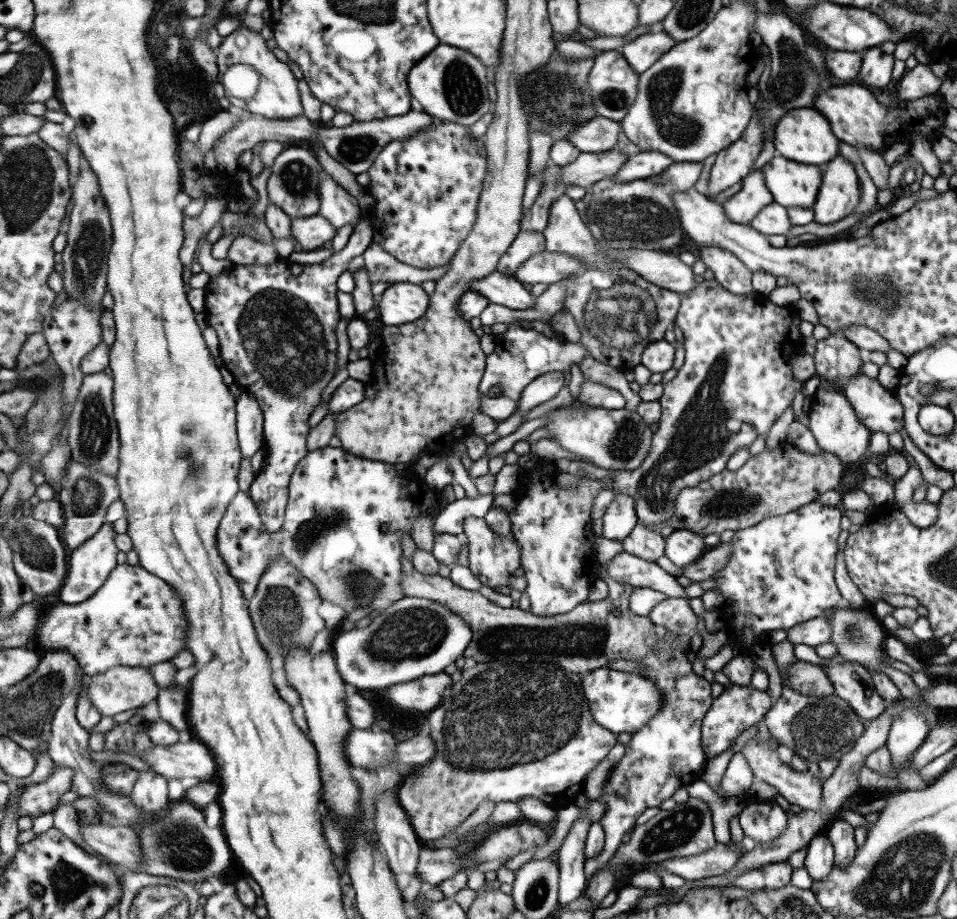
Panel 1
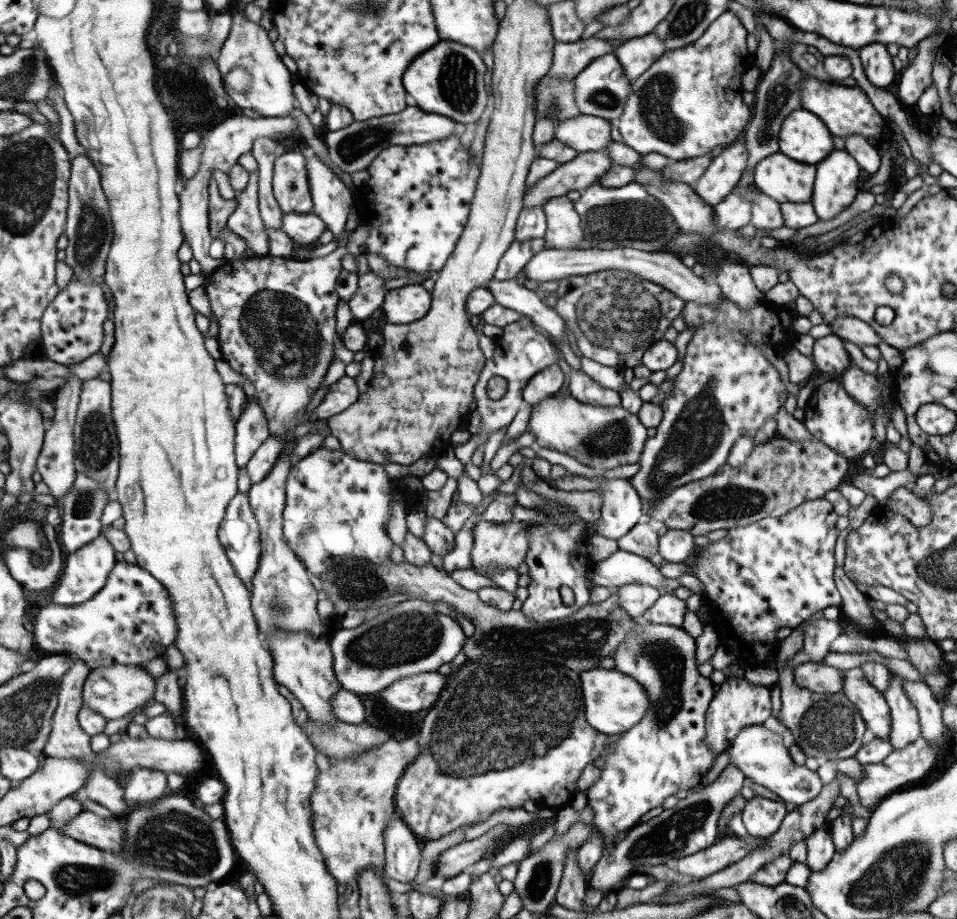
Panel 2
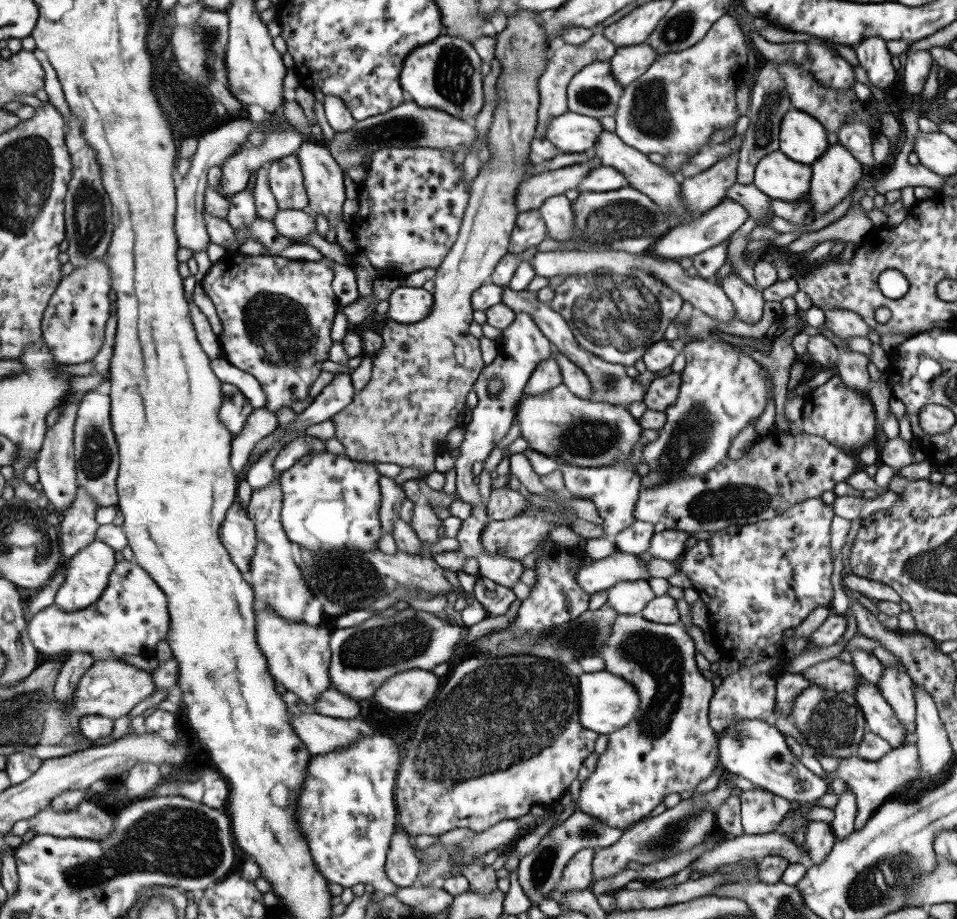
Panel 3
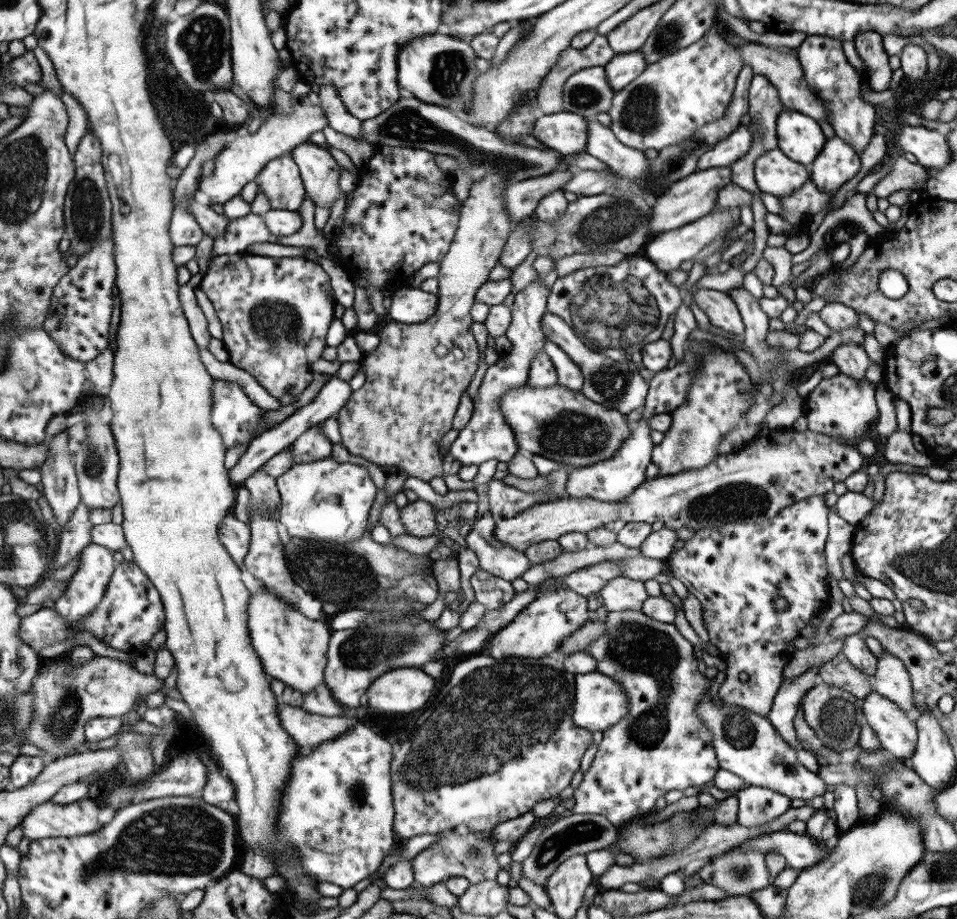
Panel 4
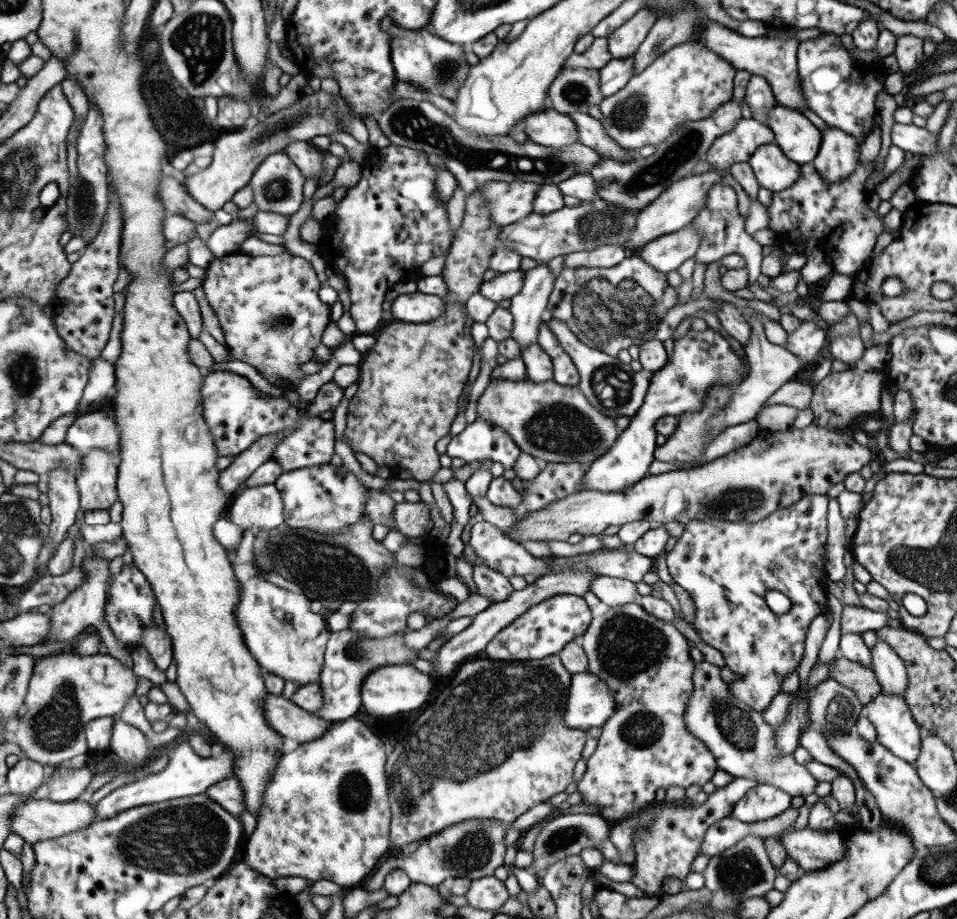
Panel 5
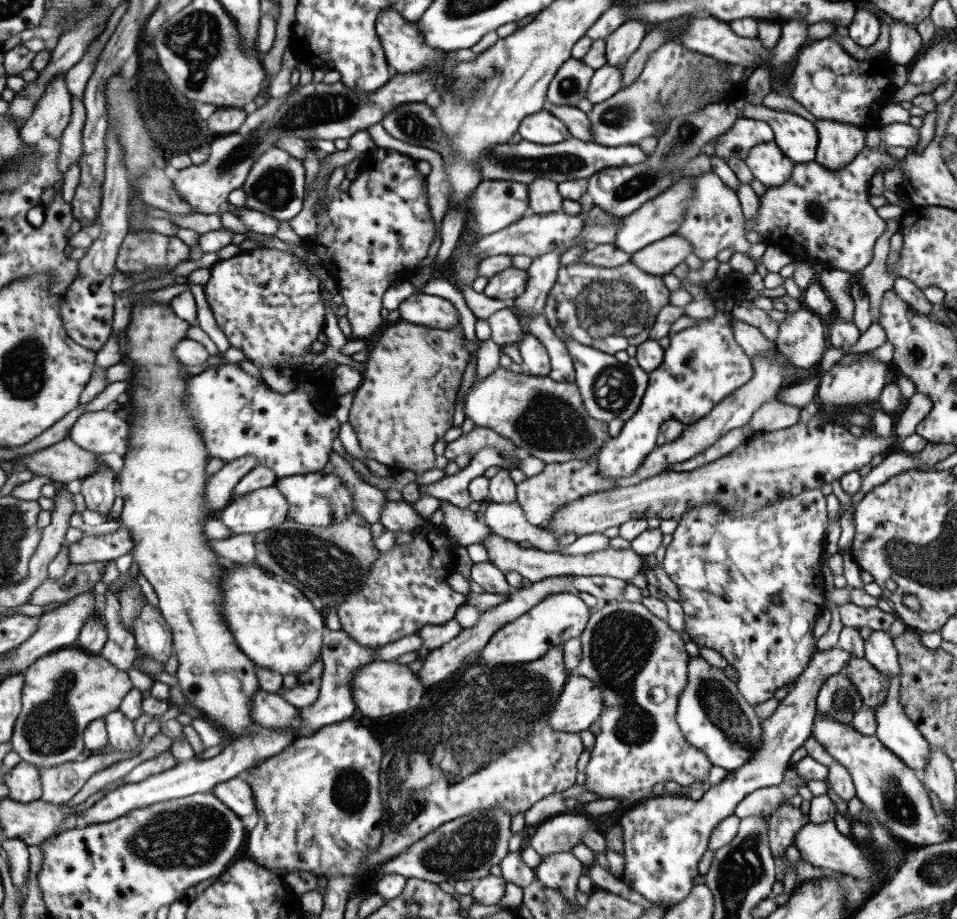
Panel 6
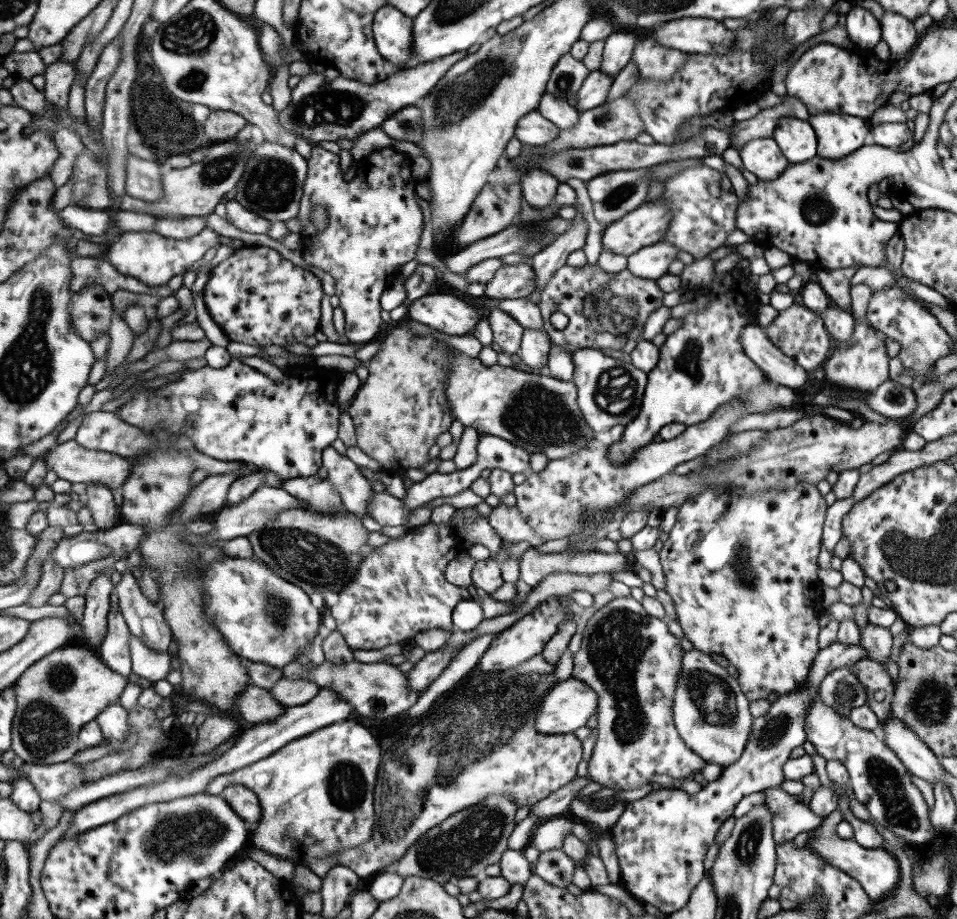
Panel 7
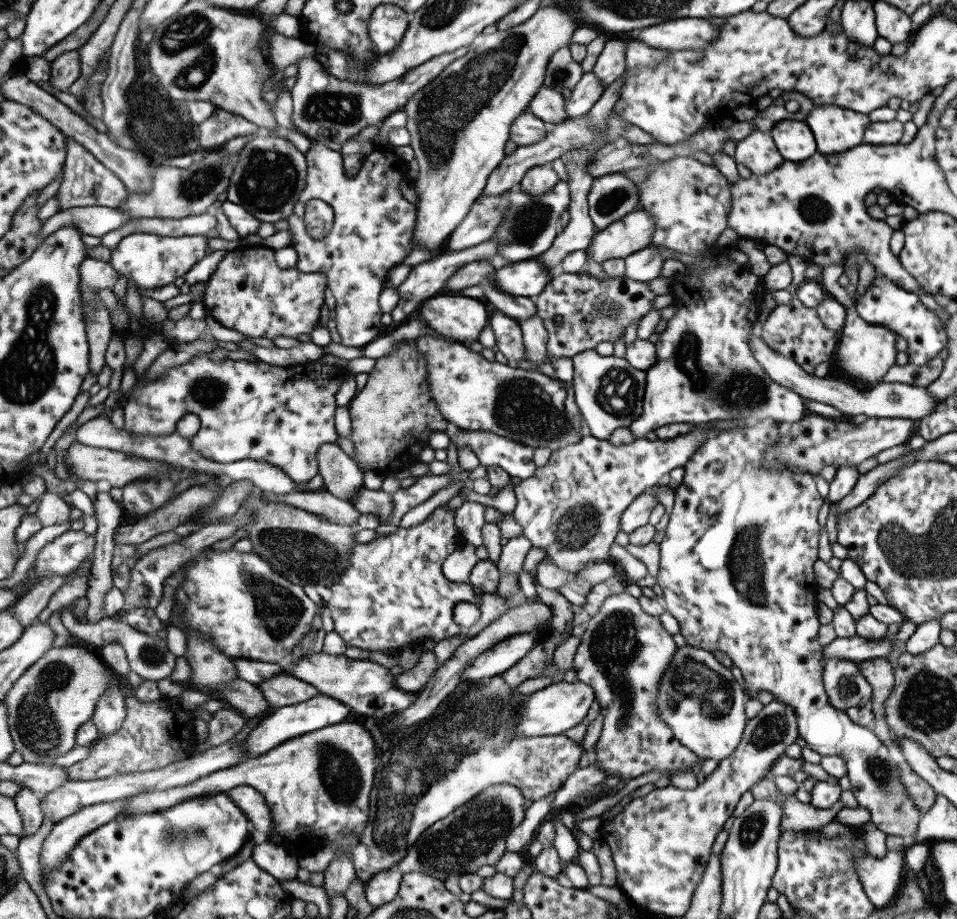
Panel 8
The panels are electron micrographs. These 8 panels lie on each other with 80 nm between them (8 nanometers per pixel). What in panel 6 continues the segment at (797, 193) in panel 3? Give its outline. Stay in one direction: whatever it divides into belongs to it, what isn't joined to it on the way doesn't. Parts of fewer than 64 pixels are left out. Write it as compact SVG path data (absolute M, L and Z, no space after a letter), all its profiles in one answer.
M771 140L750 148L742 163L764 187L783 184L794 165Z

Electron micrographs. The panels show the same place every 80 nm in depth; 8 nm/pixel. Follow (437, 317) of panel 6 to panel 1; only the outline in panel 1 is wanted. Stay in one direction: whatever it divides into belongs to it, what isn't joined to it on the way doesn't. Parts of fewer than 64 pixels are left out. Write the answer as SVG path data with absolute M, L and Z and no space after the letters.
M392 283L380 295L378 316L389 326L418 321L430 309L430 296L418 284Z

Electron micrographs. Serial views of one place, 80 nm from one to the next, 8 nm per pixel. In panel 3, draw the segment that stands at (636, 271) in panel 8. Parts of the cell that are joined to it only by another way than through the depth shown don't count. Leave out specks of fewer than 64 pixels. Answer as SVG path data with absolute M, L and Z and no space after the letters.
M723 197L723 200L706 210L697 220L693 220L687 224L677 224L667 234L664 234L662 238L656 240L650 249L648 254L651 256L657 256L657 258L663 258L663 260L677 261L682 258L692 258L695 255L709 249L715 244L719 244L726 240L732 232L735 232L748 215L752 212L747 212L746 208L743 208L738 202L732 201L730 198Z

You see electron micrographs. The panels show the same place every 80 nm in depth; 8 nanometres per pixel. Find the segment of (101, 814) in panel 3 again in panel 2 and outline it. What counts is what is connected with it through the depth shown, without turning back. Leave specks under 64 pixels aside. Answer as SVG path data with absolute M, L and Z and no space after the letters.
M85 808L66 826L54 826L54 824L52 826L57 827L61 833L67 833L89 846L115 852L124 850L126 830L120 820L115 817L102 818Z

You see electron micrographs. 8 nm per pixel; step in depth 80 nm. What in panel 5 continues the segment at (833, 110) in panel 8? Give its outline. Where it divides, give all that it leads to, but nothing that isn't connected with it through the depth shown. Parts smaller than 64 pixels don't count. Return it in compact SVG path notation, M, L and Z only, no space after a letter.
M828 127L821 136L817 154L810 164L828 182L847 178L858 164L861 142L838 128Z

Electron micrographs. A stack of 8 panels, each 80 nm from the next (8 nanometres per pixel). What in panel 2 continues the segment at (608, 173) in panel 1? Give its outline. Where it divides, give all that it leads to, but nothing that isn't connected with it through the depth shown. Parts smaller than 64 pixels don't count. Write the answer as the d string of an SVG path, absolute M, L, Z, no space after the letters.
M607 151L578 153L571 161L557 165L547 176L536 180L529 190L525 190L522 206L541 205L544 199L563 196L570 190L581 192L582 189L595 183L613 164Z

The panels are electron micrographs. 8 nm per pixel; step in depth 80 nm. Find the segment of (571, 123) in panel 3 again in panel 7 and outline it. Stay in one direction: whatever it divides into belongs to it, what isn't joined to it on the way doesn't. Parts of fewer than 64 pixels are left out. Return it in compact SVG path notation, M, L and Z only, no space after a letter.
M535 110L519 118L514 128L514 136L523 144L531 147L539 147L558 137L560 128L553 126L551 122L541 118Z

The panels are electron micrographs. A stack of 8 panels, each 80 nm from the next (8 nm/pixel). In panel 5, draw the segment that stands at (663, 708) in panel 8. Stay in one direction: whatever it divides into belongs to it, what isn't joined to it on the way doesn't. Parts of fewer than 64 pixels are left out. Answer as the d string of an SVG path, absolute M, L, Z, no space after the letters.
M706 661L694 663L692 674L692 695L688 698L683 720L686 732L689 732L693 738L703 742L706 749L715 759L716 768L724 770L727 774L737 778L758 777L758 784L770 784L779 790L785 792L790 797L811 794L818 783L808 770L793 760L792 753L780 755L773 742L772 726L767 724L760 712L749 708L740 700L737 700L728 691L727 683L719 677L719 667Z

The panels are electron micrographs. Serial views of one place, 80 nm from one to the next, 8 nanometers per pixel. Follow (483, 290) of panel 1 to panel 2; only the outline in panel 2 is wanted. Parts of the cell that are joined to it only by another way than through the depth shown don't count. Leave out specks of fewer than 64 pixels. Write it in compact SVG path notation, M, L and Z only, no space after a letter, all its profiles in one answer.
M491 278L483 286L493 295L495 304L529 317L533 324L543 328L552 338L558 338L559 342L563 341L568 345L563 337L562 318L553 308L547 308L542 303L541 297L535 290L528 290L514 279L495 280Z

